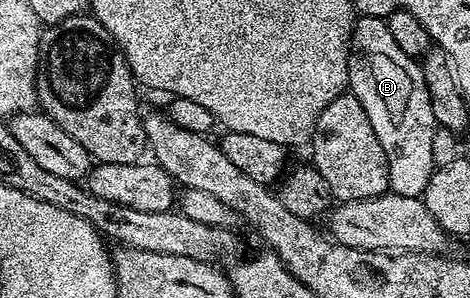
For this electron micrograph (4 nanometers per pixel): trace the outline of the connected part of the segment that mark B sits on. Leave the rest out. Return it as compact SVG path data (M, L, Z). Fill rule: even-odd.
M358 16L353 22L353 34L349 40L349 89L363 103L363 111L367 111L367 119L371 119L371 127L375 127L375 135L379 135L379 143L387 155L387 167L389 168L389 192L404 197L421 197L424 194L427 183L431 179L435 168L433 161L433 144L437 141L439 126L435 119L435 111L431 111L431 99L427 91L427 83L423 79L423 71L420 64L414 58L403 55L403 50L395 44L395 38L391 36L388 20L379 17Z

